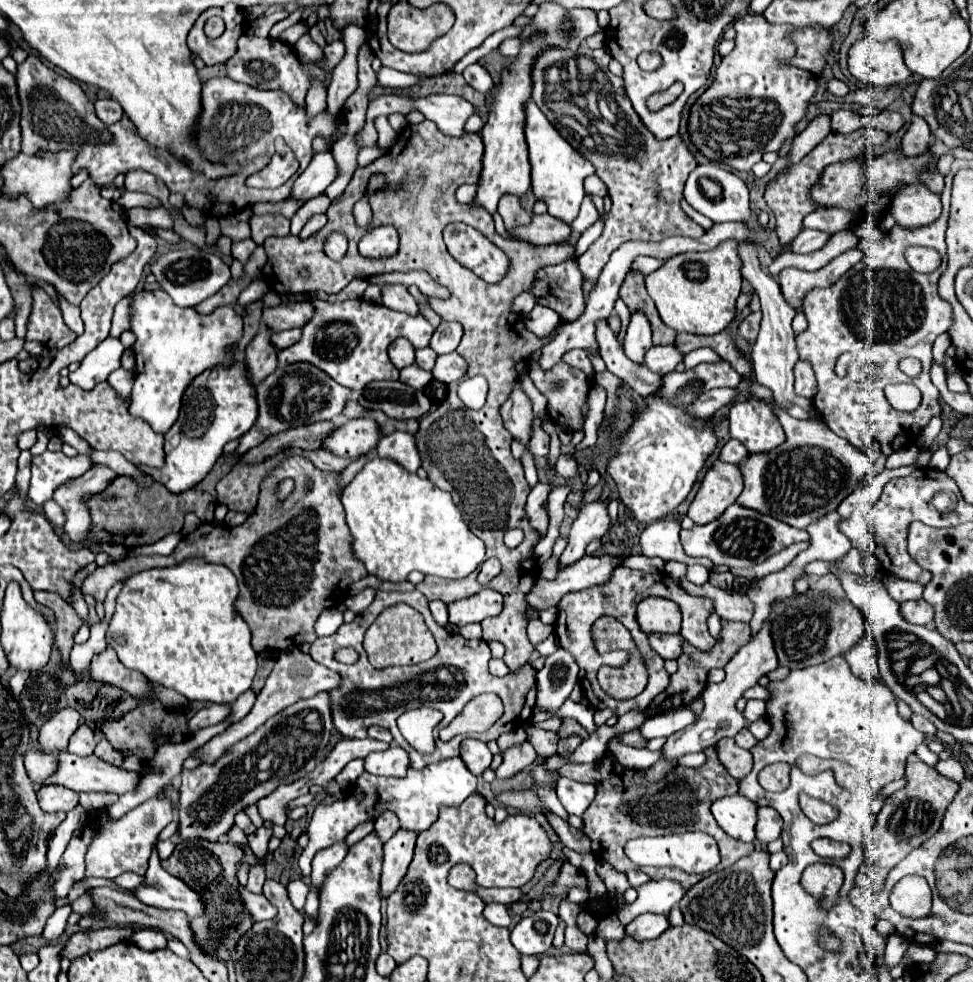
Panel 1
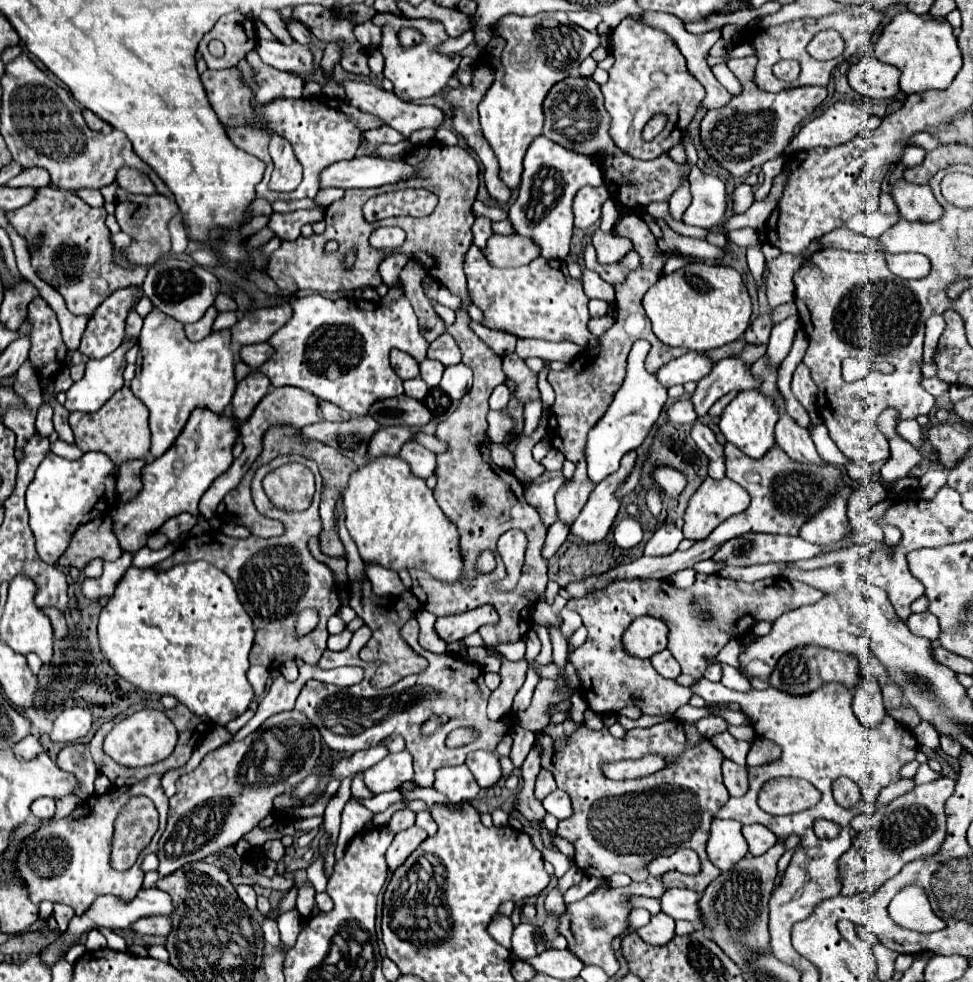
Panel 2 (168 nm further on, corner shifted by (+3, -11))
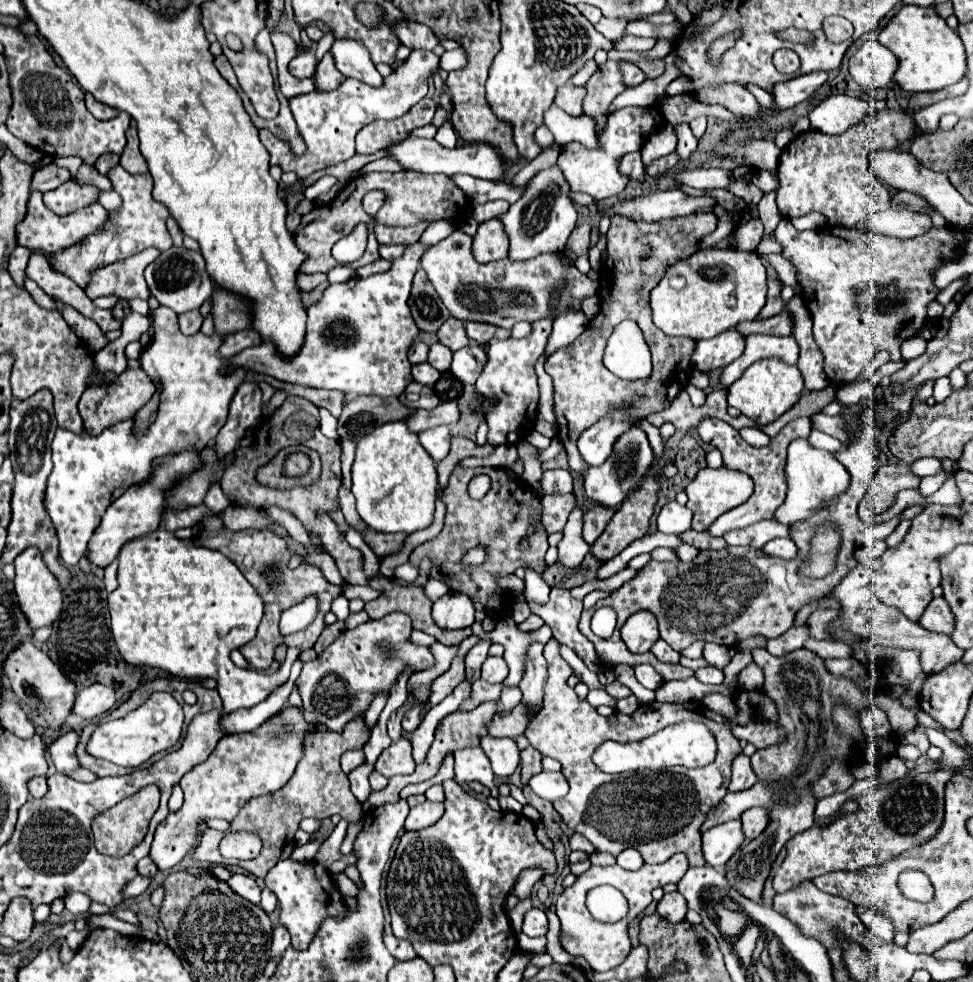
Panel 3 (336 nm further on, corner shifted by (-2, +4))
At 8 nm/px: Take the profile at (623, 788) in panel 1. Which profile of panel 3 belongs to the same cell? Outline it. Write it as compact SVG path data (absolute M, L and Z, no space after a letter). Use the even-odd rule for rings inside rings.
M550 638L546 642L546 646L544 646L544 658L548 662L548 678L546 678L546 684L544 684L544 708L530 722L530 726L524 732L524 736L530 740L530 744L542 756L556 758L562 764L562 774L566 776L566 780L570 784L570 792L562 800L554 800L554 808L562 816L562 820L574 832L578 832L584 838L588 838L598 852L608 852L612 856L618 856L626 848L636 848L642 854L642 858L644 858L646 864L662 864L668 858L672 858L674 854L684 852L688 856L688 860L690 860L690 866L704 866L706 862L704 862L702 848L700 848L700 844L702 844L700 842L700 838L702 838L700 826L706 820L706 814L710 812L710 808L714 808L716 804L720 804L720 800L726 796L732 760L734 760L734 756L742 754L740 742L728 730L728 720L724 716L708 710L698 700L680 702L680 704L650 702L650 704L640 704L640 708L632 716L614 712L612 716L604 718L604 716L600 716L596 712L596 708L592 708L586 700L578 698L578 694L572 688L568 688L566 680L572 676L572 668L560 656L560 642L556 638ZM684 720L702 722L716 736L718 754L716 754L716 760L712 764L708 764L704 768L696 768L696 770L690 770L690 768L672 768L672 772L604 774L592 762L592 752L596 750L596 744L602 744L606 740L614 740L614 742L622 742L622 744L626 744L626 742L638 742L638 740L644 740L646 736L656 734L658 730L666 728L668 724L676 724L676 722L684 722Z

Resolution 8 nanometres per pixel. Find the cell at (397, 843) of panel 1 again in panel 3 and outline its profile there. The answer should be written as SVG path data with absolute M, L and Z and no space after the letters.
M422 802L418 804L416 808L410 808L410 814L406 818L406 824L404 824L404 830L420 830L420 828L426 828L434 822L438 822L444 814L444 804L438 804L438 802Z

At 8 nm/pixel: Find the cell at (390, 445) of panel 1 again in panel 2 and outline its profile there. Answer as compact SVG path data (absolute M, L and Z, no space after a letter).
M405 443L405 447L401 447L399 451L399 457L403 461L409 463L411 471L415 475L419 475L421 479L427 479L433 475L435 471L435 453L431 453L429 449L421 447L419 443Z

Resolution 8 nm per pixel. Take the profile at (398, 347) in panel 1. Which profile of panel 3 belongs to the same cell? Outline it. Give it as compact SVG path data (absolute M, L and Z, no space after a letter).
M414 342L410 346L410 352L408 352L408 360L412 364L418 364L418 362L424 362L428 358L428 346L424 342Z

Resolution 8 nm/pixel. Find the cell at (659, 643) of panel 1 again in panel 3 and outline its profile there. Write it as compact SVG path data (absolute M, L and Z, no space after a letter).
M658 640L652 648L650 648L650 652L660 660L660 662L670 662L670 664L676 664L678 660L680 660L680 654L678 652L674 652L664 640Z

